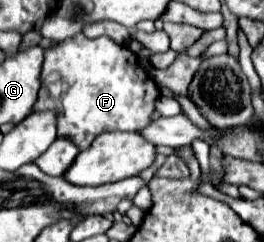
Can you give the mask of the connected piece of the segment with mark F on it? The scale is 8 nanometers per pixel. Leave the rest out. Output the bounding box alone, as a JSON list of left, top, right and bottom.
[33,33,159,149]

